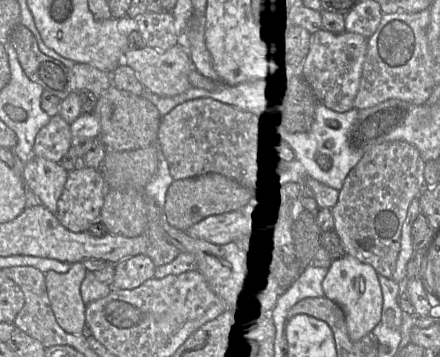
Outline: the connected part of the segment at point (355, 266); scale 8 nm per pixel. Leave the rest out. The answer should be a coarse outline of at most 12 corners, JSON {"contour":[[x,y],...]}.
{"contour":[[345,254],[322,281],[358,341],[381,320],[375,269]]}

